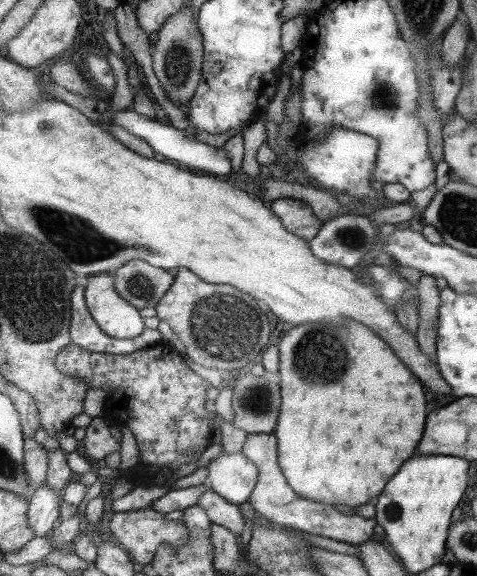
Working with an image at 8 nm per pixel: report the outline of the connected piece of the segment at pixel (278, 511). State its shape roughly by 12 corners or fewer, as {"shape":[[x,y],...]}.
{"shape":[[246,434],[258,470],[248,503],[256,515],[358,545],[374,518],[338,513],[287,484],[274,434]]}

